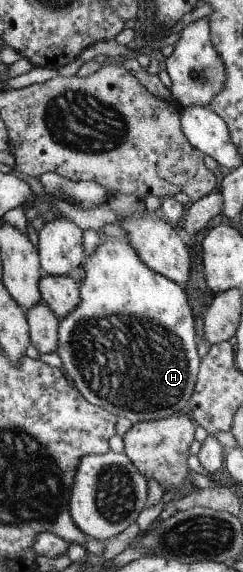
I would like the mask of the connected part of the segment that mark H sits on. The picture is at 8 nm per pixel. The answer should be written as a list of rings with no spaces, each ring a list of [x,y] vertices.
[[[101,241],[98,247],[84,259],[83,278],[81,279],[80,287],[80,303],[75,307],[74,311],[66,318],[59,320],[58,326],[58,353],[63,363],[63,370],[68,372],[68,377],[76,382],[78,390],[91,403],[96,406],[103,407],[106,411],[111,411],[114,415],[121,415],[130,419],[132,424],[159,420],[167,418],[182,412],[186,407],[186,403],[191,401],[190,395],[195,393],[194,383],[196,383],[196,375],[200,365],[200,357],[196,351],[196,323],[194,323],[194,315],[188,303],[188,295],[185,289],[180,289],[180,285],[175,280],[168,279],[167,276],[160,275],[160,272],[152,271],[147,264],[140,259],[138,252],[132,247],[132,244],[127,241]]]

